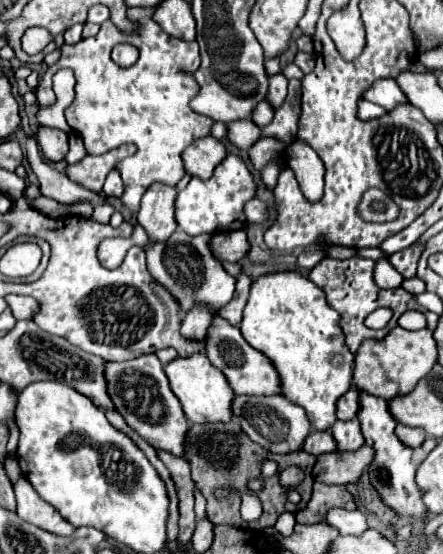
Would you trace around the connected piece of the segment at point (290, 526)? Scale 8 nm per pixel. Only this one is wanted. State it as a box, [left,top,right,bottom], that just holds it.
[276,512,296,536]

